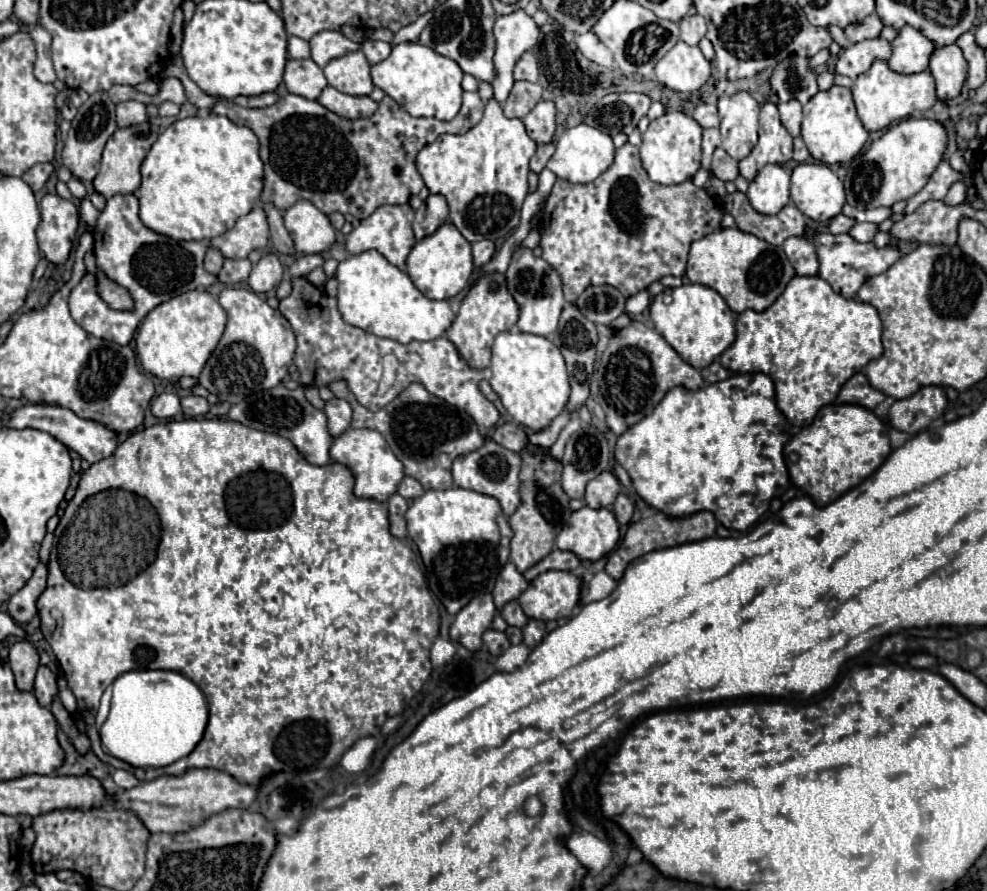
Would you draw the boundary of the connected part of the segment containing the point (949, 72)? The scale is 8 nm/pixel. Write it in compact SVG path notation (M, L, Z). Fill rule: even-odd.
M958 45L940 47L932 53L930 73L936 81L938 99L940 101L956 99L962 93L968 75L968 61L964 59Z

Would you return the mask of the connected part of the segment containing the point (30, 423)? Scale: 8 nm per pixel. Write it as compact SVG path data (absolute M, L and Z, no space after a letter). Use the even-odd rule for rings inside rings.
M24 405L24 407L4 415L2 419L4 419L4 427L10 427L10 429L26 429L26 427L30 427L30 429L40 429L40 431L50 433L52 437L62 441L66 447L74 449L88 463L98 463L98 461L110 457L114 453L114 449L118 447L116 433L112 433L110 429L106 429L104 425L100 425L96 421L80 419L70 409L56 407L56 405Z

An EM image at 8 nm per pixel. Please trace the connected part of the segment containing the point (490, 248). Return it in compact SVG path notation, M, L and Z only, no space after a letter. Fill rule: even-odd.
M478 241L472 245L472 253L474 253L474 265L480 267L494 257L494 243L492 241Z

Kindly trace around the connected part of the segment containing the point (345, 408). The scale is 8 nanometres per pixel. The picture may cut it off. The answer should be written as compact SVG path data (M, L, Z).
M330 399L324 407L324 413L328 417L328 431L332 437L338 437L350 427L352 419L352 407L344 399Z

